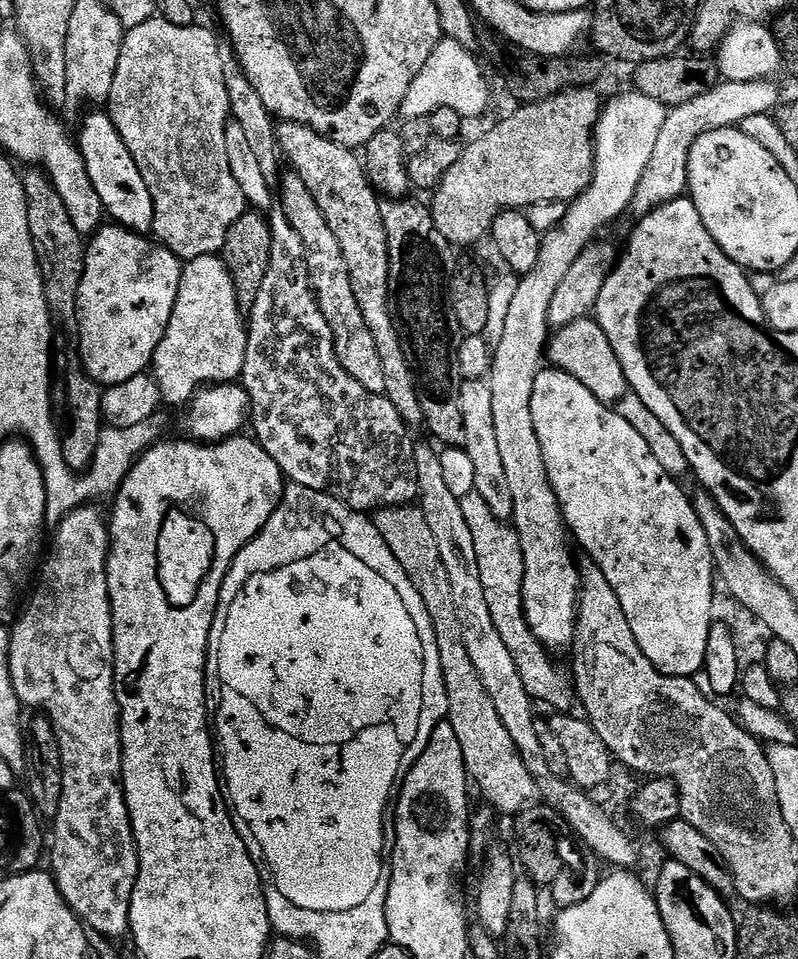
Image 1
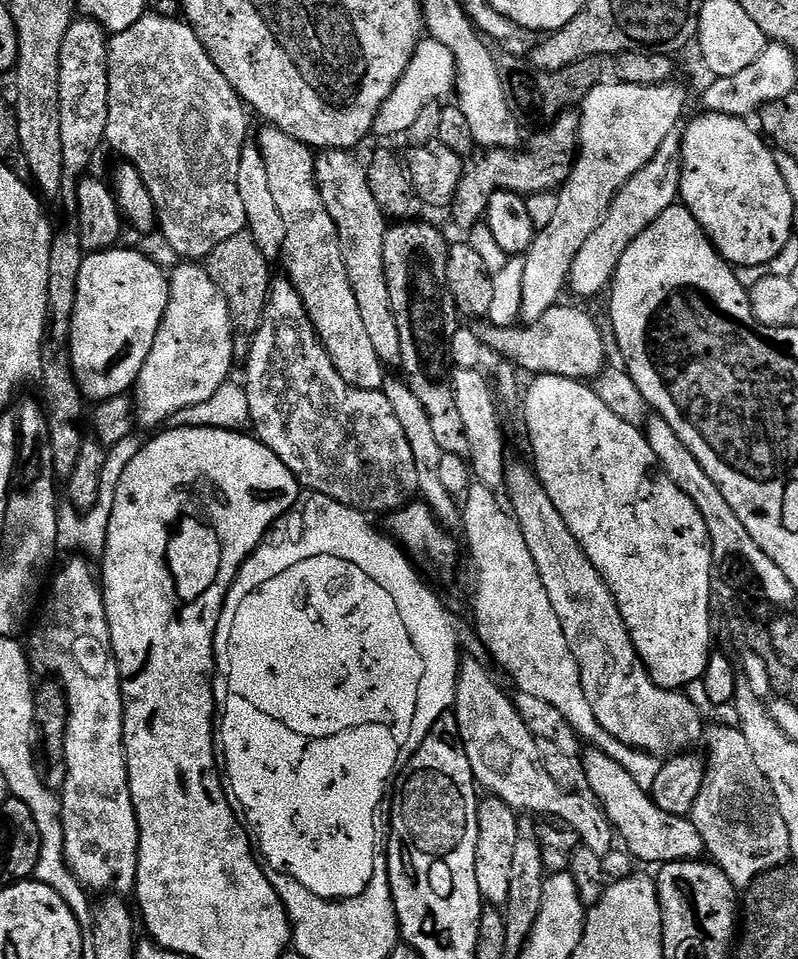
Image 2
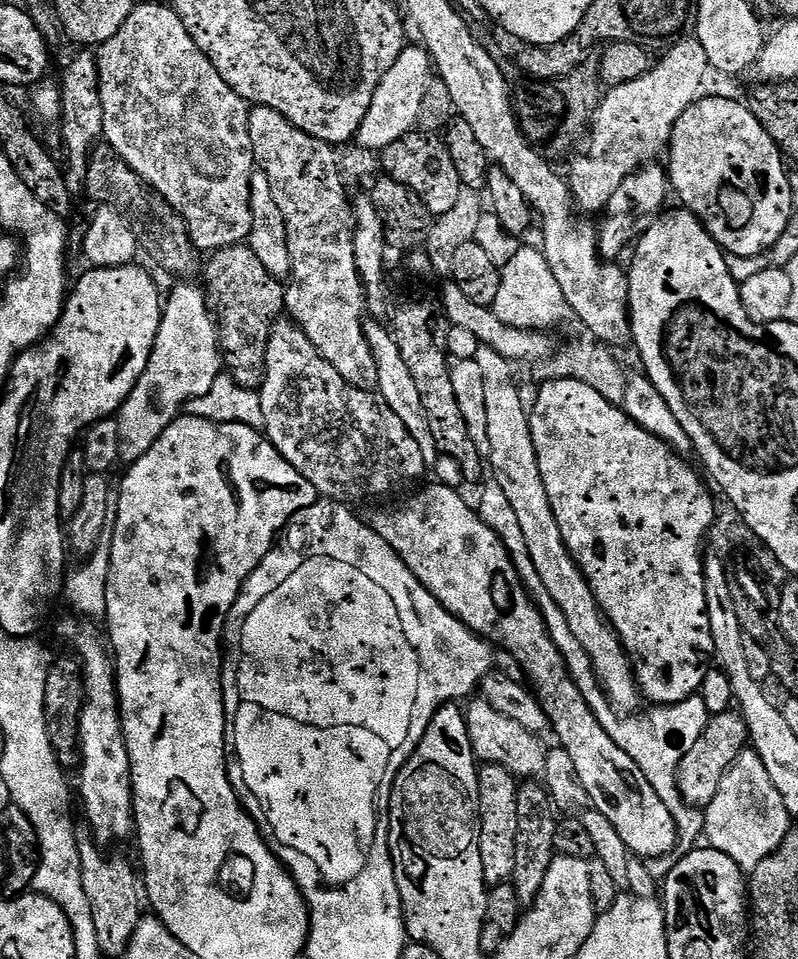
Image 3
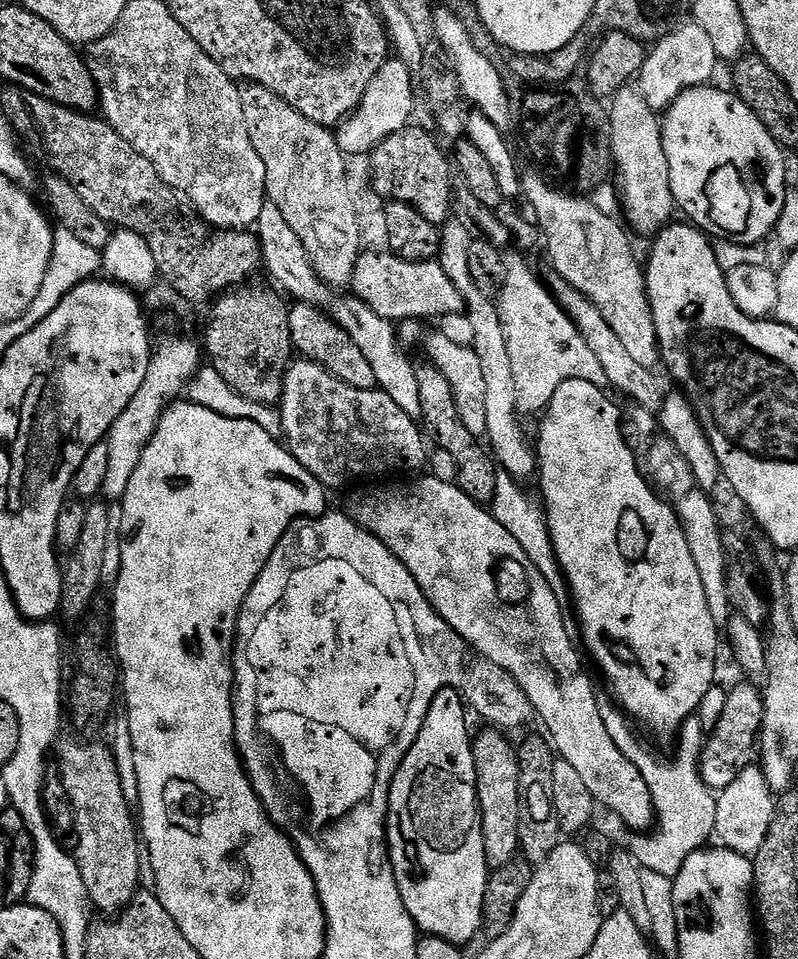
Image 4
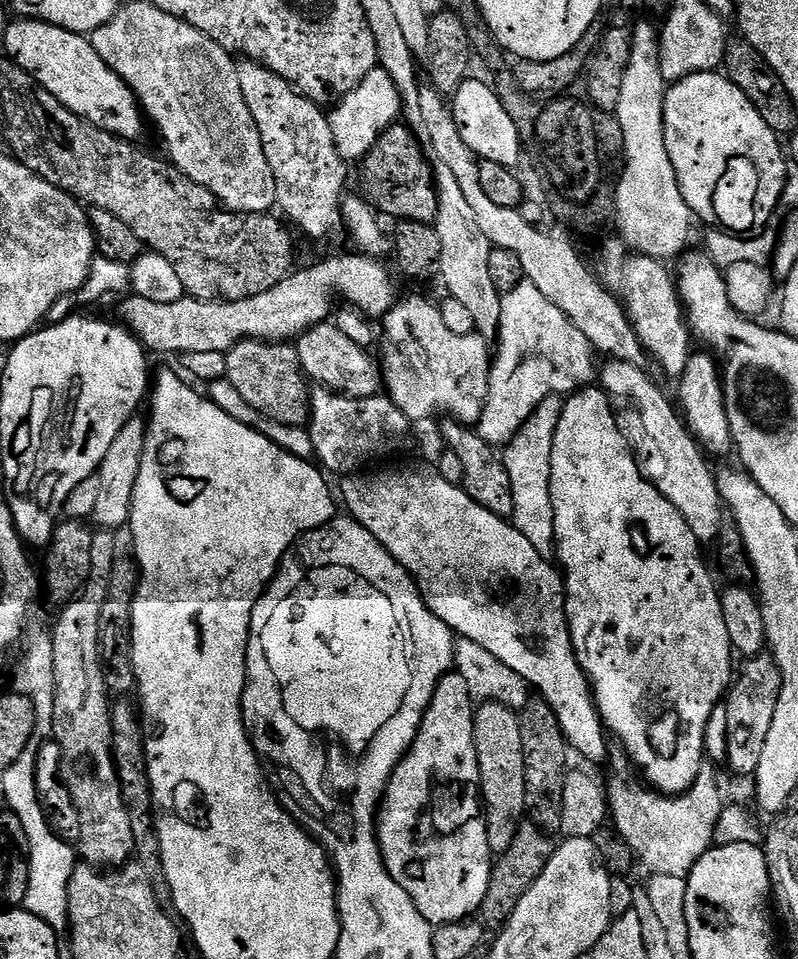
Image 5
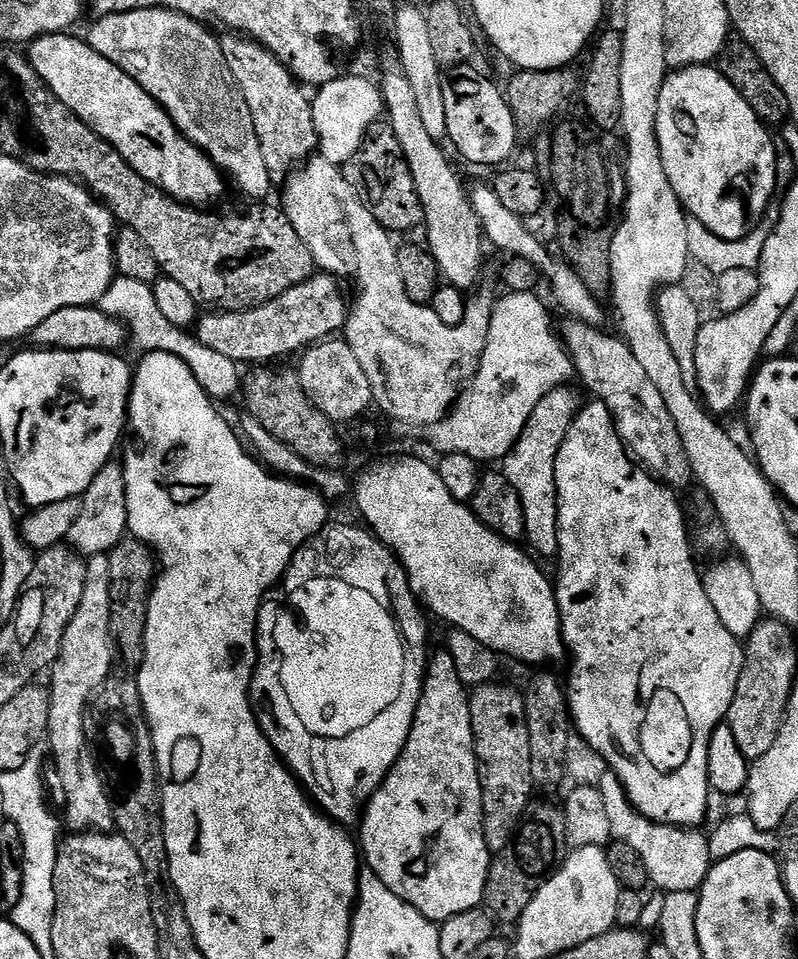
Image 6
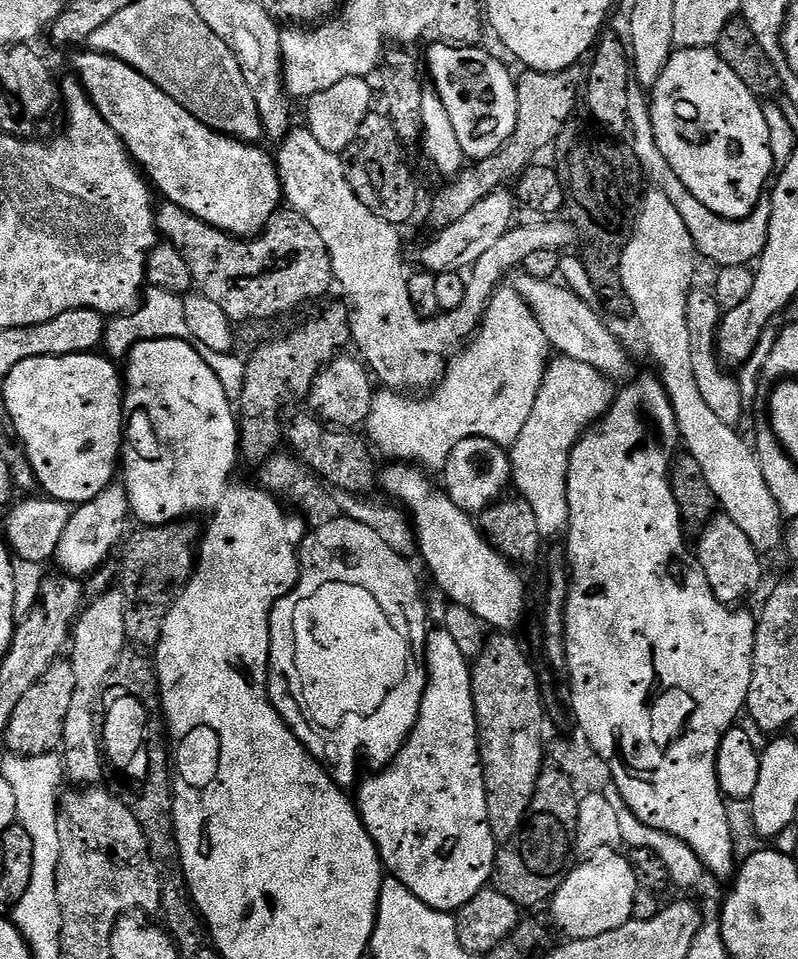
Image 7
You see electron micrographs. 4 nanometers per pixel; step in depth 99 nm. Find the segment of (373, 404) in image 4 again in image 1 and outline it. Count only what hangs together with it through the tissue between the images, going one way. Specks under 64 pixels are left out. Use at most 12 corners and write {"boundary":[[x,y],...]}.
{"boundary":[[271,209],[246,320],[250,428],[356,512],[419,497],[387,396],[342,370],[302,238]]}

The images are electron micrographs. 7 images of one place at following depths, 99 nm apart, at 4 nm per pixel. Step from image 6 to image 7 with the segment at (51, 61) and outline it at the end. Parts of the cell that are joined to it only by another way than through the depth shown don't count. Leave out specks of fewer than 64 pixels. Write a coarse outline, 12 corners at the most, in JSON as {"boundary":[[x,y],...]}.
{"boundary":[[126,62],[75,79],[169,204],[237,238],[282,208],[277,161]]}

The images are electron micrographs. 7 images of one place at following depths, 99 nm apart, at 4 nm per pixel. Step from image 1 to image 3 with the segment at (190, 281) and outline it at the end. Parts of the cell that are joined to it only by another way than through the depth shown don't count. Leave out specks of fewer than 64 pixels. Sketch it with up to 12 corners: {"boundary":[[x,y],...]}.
{"boundary":[[203,287],[167,293],[115,420],[131,466],[222,373]]}

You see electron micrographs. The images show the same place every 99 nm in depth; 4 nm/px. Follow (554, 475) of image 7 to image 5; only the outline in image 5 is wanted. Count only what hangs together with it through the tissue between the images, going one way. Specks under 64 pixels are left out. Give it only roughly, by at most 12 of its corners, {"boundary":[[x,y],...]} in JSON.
{"boundary":[[551,396],[503,449],[510,523],[545,558],[556,531],[550,454],[564,400]]}

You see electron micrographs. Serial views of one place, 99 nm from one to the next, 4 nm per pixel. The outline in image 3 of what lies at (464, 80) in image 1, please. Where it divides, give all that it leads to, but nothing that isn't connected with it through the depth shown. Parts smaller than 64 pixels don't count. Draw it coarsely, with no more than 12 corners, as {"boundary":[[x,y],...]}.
{"boundary":[[406,46],[374,90],[355,143],[377,154],[418,125],[434,79]]}

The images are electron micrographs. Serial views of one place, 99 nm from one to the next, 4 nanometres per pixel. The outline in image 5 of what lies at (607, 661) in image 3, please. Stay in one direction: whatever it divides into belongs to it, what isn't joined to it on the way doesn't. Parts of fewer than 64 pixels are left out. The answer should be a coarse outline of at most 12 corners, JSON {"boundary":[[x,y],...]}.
{"boundary":[[434,168],[439,279],[485,342],[502,296],[488,241],[454,174]]}

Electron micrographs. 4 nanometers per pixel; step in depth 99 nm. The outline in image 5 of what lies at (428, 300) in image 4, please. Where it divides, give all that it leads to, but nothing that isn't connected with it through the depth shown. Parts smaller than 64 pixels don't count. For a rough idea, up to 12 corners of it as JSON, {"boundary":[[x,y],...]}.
{"boundary":[[363,254],[293,271],[245,300],[128,294],[119,323],[149,353],[292,342],[333,315],[398,303]]}

